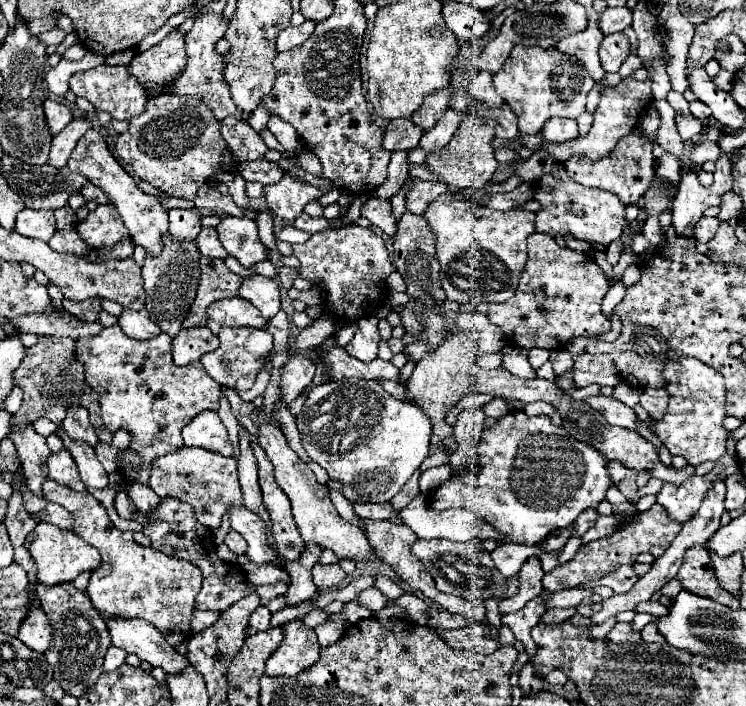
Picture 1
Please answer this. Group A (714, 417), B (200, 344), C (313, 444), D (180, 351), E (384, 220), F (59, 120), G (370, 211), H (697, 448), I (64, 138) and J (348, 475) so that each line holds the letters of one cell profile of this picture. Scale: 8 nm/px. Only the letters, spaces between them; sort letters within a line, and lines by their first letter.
A H
B D
C J
E G
F
I

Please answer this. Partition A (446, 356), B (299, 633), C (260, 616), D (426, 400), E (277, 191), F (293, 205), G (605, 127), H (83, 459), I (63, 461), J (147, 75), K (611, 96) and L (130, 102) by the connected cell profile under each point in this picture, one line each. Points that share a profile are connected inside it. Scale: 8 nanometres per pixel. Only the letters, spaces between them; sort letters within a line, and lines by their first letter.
A D
B
C
E F
G K
H
I
J
L

